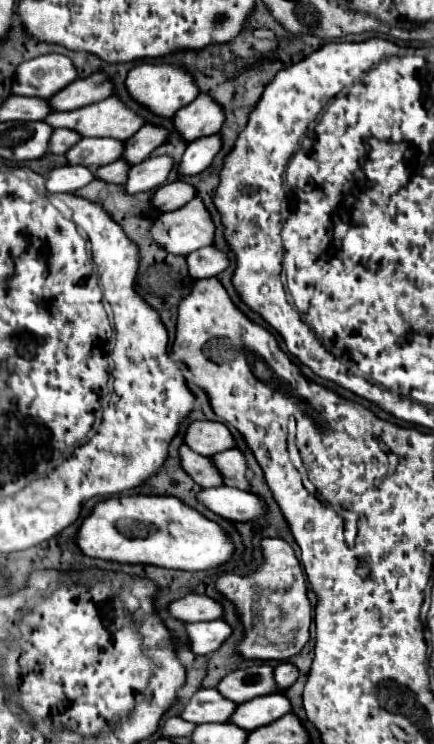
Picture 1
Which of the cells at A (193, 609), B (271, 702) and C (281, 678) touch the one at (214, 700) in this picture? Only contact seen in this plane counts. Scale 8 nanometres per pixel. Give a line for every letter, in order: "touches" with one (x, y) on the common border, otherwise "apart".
A: apart
B: touches (231, 714)
C: apart

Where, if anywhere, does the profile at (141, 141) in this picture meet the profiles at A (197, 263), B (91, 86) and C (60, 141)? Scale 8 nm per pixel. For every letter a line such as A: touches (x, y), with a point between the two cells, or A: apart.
A: apart
B: apart
C: apart

